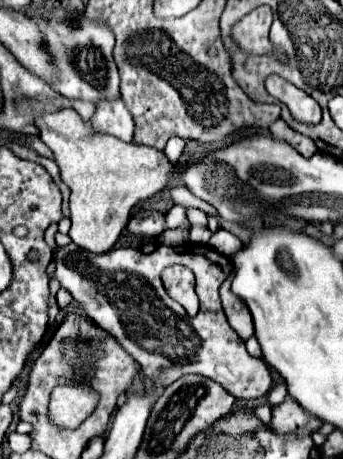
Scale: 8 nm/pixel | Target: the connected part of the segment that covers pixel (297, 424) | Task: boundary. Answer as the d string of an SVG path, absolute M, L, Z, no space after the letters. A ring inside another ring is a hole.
M286 396L286 402L272 406L272 420L270 420L268 428L276 434L296 432L298 436L304 436L304 434L318 430L320 424L322 422L318 418L310 416L306 410L302 410L294 398ZM310 418L312 418L312 422L310 422Z

